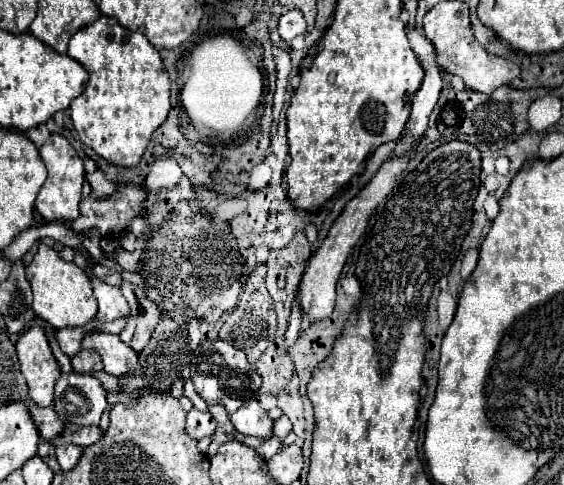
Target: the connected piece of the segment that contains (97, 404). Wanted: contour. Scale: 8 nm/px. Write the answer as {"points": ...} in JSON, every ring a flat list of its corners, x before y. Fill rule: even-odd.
{"points":[[62,374,54,390,54,410,64,422,98,424,106,408,106,390,92,374]]}

